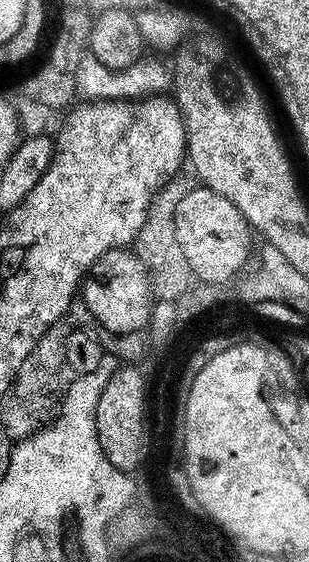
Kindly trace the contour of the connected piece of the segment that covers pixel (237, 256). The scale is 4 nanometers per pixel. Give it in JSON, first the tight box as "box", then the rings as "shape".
{"box":[174,185,253,285],"shape":[[[203,185],[193,186],[178,201],[178,209],[174,209],[174,233],[178,236],[178,245],[182,245],[182,253],[186,261],[190,261],[190,269],[194,269],[197,280],[201,283],[224,285],[224,282],[243,265],[248,259],[248,250],[252,247],[253,232],[247,221],[218,193],[214,193],[209,187]]]}

